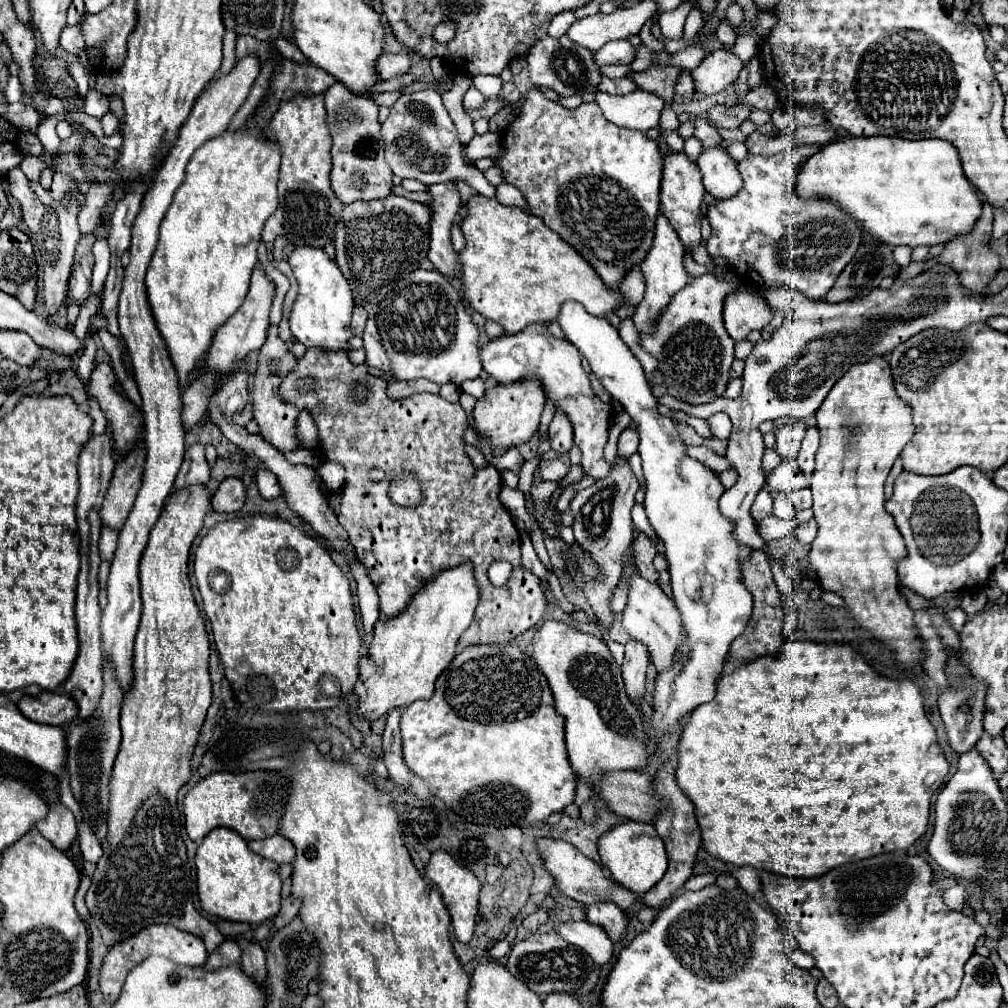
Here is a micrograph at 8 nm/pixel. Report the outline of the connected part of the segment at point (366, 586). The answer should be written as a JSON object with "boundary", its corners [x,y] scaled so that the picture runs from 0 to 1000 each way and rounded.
{"boundary":[[[357,558],[349,560],[349,571],[353,575],[353,585],[355,585],[355,605],[361,617],[363,627],[369,627],[373,615],[377,613],[377,605],[375,605],[375,589],[371,587],[371,581],[367,579],[363,565],[359,565]]]}

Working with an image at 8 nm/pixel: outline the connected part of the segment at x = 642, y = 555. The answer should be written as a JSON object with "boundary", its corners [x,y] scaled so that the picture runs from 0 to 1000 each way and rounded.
{"boundary":[[[633,528],[629,530],[629,538],[625,542],[625,548],[627,548],[627,554],[631,558],[631,563],[637,571],[641,571],[641,575],[645,577],[651,577],[653,575],[653,567],[649,565],[647,562],[647,556],[651,552],[651,540],[647,538],[647,534],[643,534],[639,528]]]}

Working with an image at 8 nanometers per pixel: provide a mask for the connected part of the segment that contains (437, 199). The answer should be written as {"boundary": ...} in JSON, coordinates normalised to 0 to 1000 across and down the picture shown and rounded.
{"boundary":[[[450,181],[442,183],[429,183],[423,187],[429,194],[423,204],[427,206],[427,248],[425,256],[435,266],[435,270],[446,274],[446,266],[454,262],[454,252],[448,248],[446,242],[446,226],[452,218],[456,208],[456,192]]]}

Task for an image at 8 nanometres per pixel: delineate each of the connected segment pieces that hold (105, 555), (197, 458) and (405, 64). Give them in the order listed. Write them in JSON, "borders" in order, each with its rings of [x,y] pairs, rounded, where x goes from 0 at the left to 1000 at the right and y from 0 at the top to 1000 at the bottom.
{"borders":[[[[101,524],[99,528],[99,536],[97,536],[97,548],[99,548],[99,556],[103,558],[111,558],[113,554],[113,546],[115,546],[115,534],[117,534],[117,528],[109,526],[109,524]]],[[[190,440],[188,444],[185,444],[183,458],[175,472],[173,484],[185,484],[188,480],[204,480],[206,472],[208,472],[208,462],[202,454],[202,442]]],[[[403,52],[397,54],[379,54],[373,60],[373,73],[377,79],[387,79],[403,73],[407,67],[407,56]]]]}

